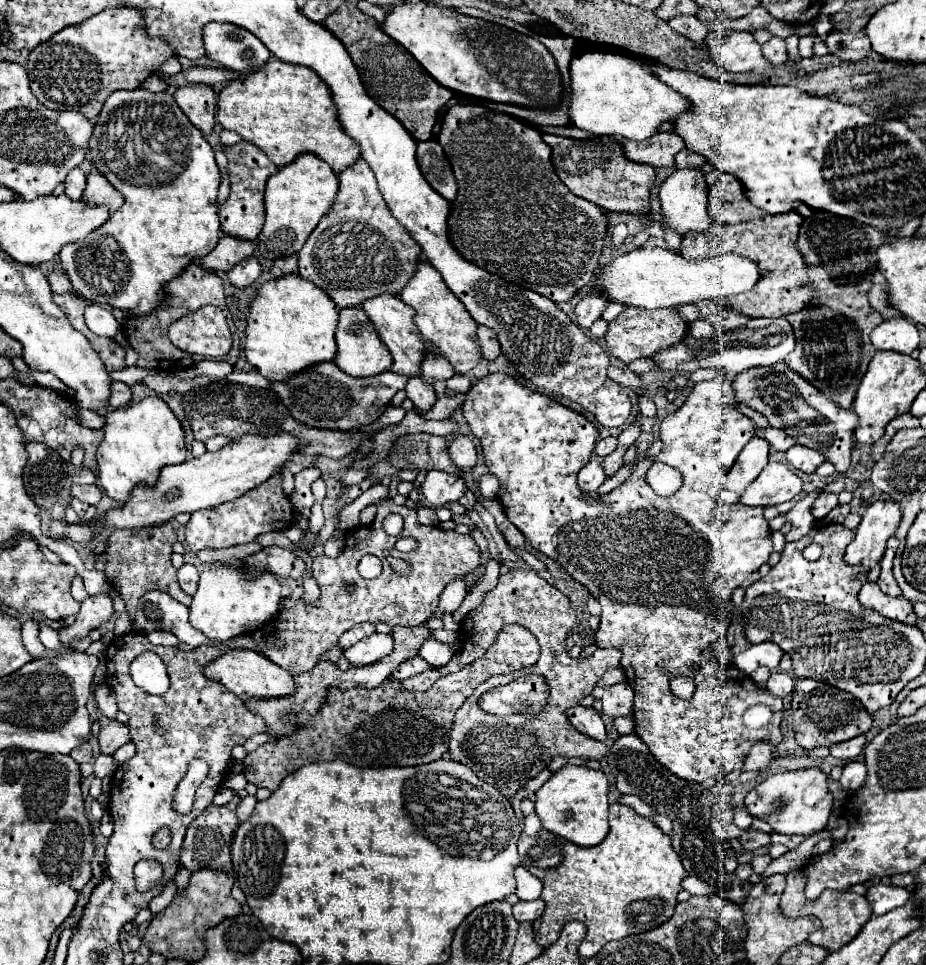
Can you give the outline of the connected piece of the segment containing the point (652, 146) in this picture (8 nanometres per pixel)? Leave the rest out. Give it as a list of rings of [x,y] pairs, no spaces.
[[[656,132],[648,140],[636,142],[630,138],[618,138],[626,156],[634,162],[650,166],[672,166],[676,152],[684,148],[684,140],[676,132]]]

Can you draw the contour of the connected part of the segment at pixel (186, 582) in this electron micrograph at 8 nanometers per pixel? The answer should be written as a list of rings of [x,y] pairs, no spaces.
[[[182,564],[182,568],[178,568],[176,572],[178,576],[178,584],[186,594],[194,594],[196,592],[196,584],[198,584],[198,570],[192,564]]]

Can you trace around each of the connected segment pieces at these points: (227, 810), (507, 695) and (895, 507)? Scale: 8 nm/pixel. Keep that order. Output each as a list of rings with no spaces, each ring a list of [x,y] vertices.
[[[234,796],[228,804],[216,806],[210,804],[190,826],[182,844],[182,854],[180,854],[180,864],[188,868],[190,872],[202,870],[202,868],[214,868],[222,872],[232,870],[232,860],[230,860],[230,846],[232,846],[232,836],[238,826],[238,816],[236,808],[240,804],[240,796]]]
[[[528,674],[520,676],[504,686],[490,688],[478,700],[478,706],[494,716],[510,716],[522,714],[528,720],[534,720],[546,706],[550,694],[550,686],[544,676]]]
[[[876,500],[870,502],[862,514],[862,522],[856,528],[856,538],[848,544],[844,560],[848,564],[862,564],[866,570],[874,568],[884,552],[886,542],[894,536],[902,518],[900,502]]]

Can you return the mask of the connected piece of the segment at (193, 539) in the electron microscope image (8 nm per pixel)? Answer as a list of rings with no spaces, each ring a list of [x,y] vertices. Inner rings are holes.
[[[274,474],[258,488],[248,490],[246,494],[238,496],[236,500],[230,500],[226,504],[214,506],[212,510],[200,510],[194,512],[190,522],[186,524],[186,546],[188,550],[206,550],[206,548],[228,548],[234,544],[246,544],[256,540],[258,534],[272,532],[272,530],[284,530],[294,524],[294,512],[290,500],[284,496],[280,488],[282,476]]]

